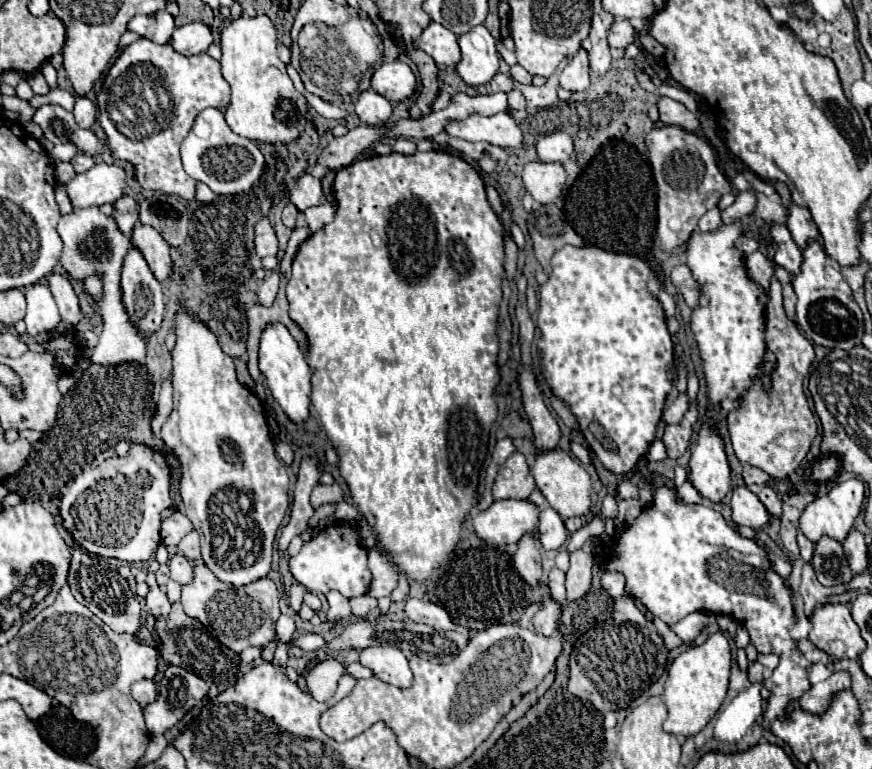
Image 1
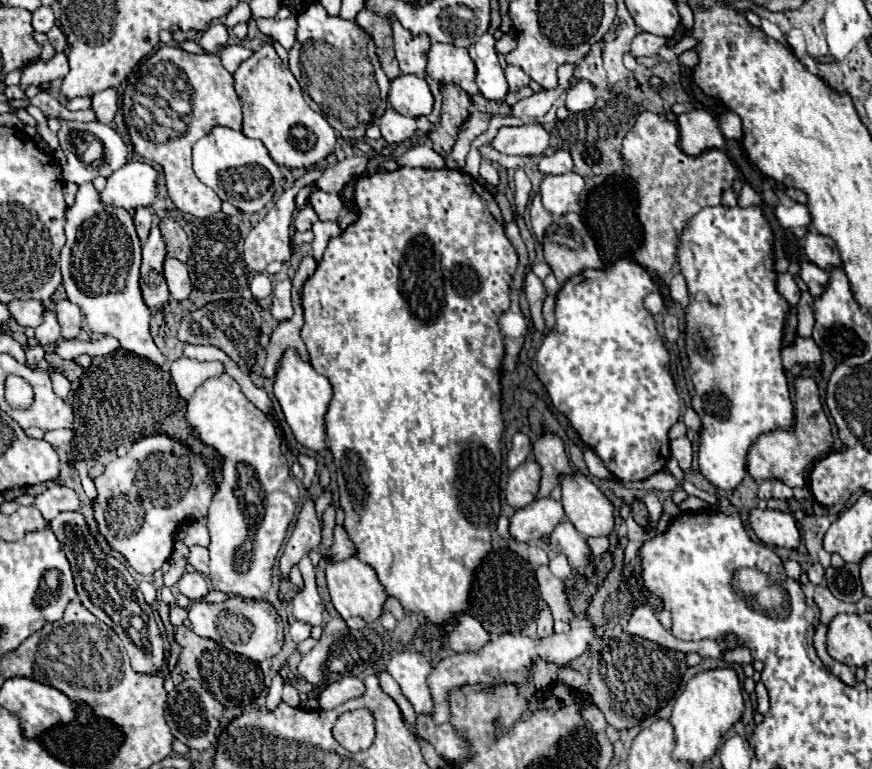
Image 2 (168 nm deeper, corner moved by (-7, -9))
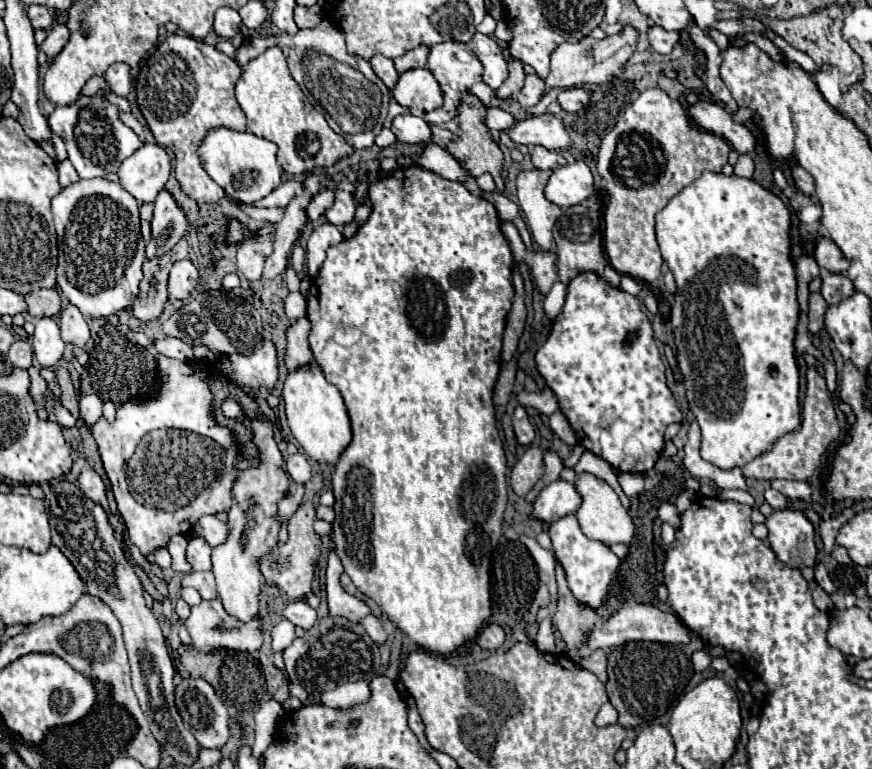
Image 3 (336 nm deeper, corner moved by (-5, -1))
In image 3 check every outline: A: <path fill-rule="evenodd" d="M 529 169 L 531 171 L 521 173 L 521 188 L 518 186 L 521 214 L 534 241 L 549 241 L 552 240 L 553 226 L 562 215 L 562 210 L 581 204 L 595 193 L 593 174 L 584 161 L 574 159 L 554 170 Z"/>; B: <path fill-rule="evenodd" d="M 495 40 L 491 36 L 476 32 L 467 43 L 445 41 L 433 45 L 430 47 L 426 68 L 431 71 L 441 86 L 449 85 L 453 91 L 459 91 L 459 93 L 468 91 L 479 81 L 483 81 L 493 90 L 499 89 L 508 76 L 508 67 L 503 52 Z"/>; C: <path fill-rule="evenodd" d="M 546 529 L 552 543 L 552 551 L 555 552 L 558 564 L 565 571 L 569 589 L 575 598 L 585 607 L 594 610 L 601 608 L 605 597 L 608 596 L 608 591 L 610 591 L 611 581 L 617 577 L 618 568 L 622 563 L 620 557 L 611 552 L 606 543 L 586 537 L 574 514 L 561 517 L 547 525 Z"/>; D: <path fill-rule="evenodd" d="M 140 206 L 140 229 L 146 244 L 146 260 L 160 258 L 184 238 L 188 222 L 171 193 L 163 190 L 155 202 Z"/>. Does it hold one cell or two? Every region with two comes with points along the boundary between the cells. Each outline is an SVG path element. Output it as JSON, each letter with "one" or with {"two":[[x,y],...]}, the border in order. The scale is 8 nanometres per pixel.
{"A":{"two":[[552,170],[544,184],[543,193],[561,210]]},"B":{"two":[[466,43],[481,64],[483,69],[481,73],[482,80]]},"C":"one","D":{"two":[[154,202],[149,224],[150,238],[146,244]]}}

